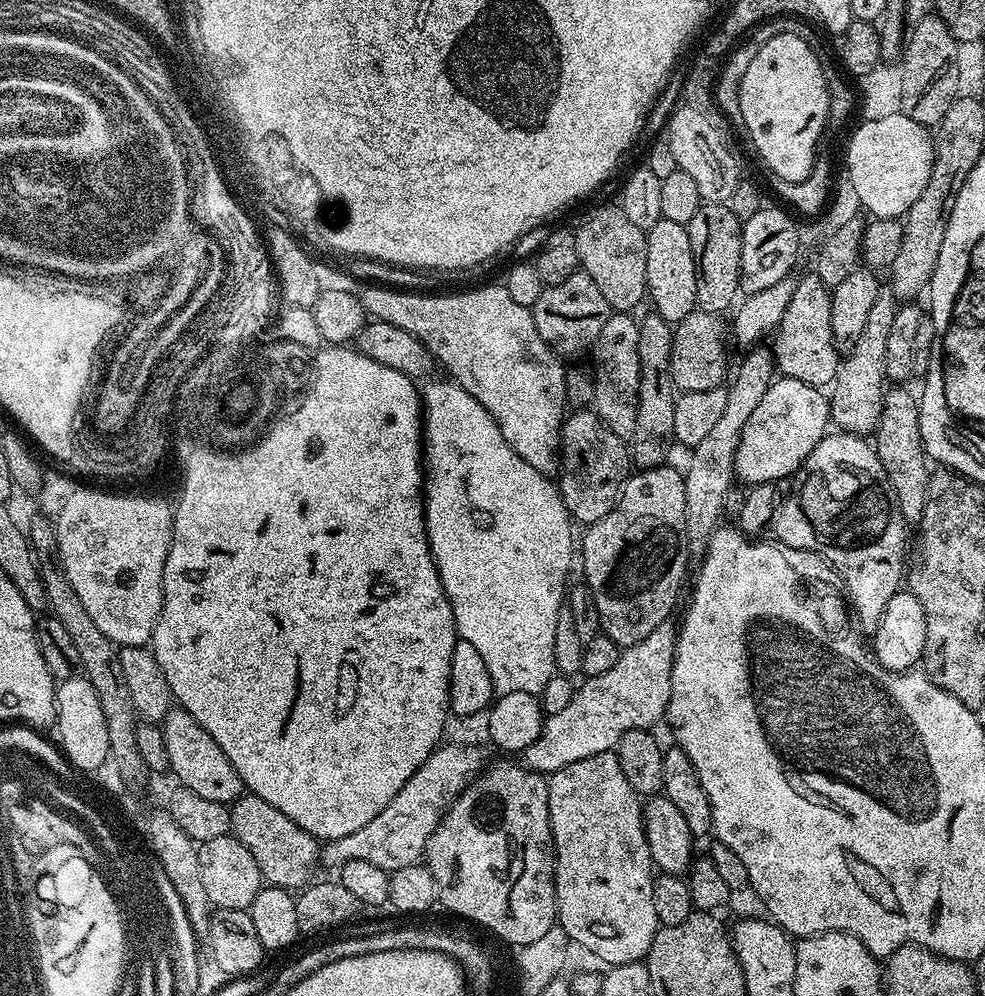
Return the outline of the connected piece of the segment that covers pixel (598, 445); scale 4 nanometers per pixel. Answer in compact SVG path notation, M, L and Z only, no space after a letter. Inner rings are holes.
M576 410L572 413L565 419L564 428L560 431L562 451L558 469L558 477L560 476L558 487L560 497L563 498L564 505L568 507L568 515L577 525L587 526L596 524L602 518L606 518L606 514L610 514L610 510L614 510L629 476L634 471L634 461L625 437L614 434L614 430L610 430L610 426L606 426L606 422L602 422L602 418L596 411Z

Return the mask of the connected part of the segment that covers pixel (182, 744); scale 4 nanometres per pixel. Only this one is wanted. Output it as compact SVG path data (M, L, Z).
M171 707L164 716L162 727L171 775L176 775L187 791L202 798L210 798L210 802L226 805L231 805L242 795L245 787L238 770L234 770L230 758L222 754L222 746L218 746L218 742L214 742L214 738L210 738L202 726L198 726L196 719L186 709Z

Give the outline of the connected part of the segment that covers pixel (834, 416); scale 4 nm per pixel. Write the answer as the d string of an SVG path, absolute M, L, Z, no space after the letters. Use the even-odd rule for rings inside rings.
M881 291L866 318L866 326L858 342L854 342L854 346L840 361L840 368L830 388L830 420L837 429L857 434L872 434L876 431L886 385L889 383L886 374L886 338L890 335L897 307L898 301L891 291Z

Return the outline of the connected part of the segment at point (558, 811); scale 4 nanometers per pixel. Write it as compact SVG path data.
M615 751L594 754L590 758L582 758L582 762L574 762L562 770L551 773L550 779L548 780L548 805L550 806L550 822L552 823L552 843L556 853L556 914L558 917L559 927L566 930L568 939L573 945L581 944L586 951L593 952L593 954L600 960L605 960L605 965L611 966L613 964L625 964L626 962L634 962L635 960L643 961L645 957L647 957L649 950L652 949L652 943L654 942L658 929L661 927L661 922L658 918L658 914L654 910L654 865L652 863L652 855L650 854L648 839L644 833L644 810L642 807L642 797L640 793L634 790L634 786L630 786L630 782L626 778L626 774L620 765L619 755L617 755Z

